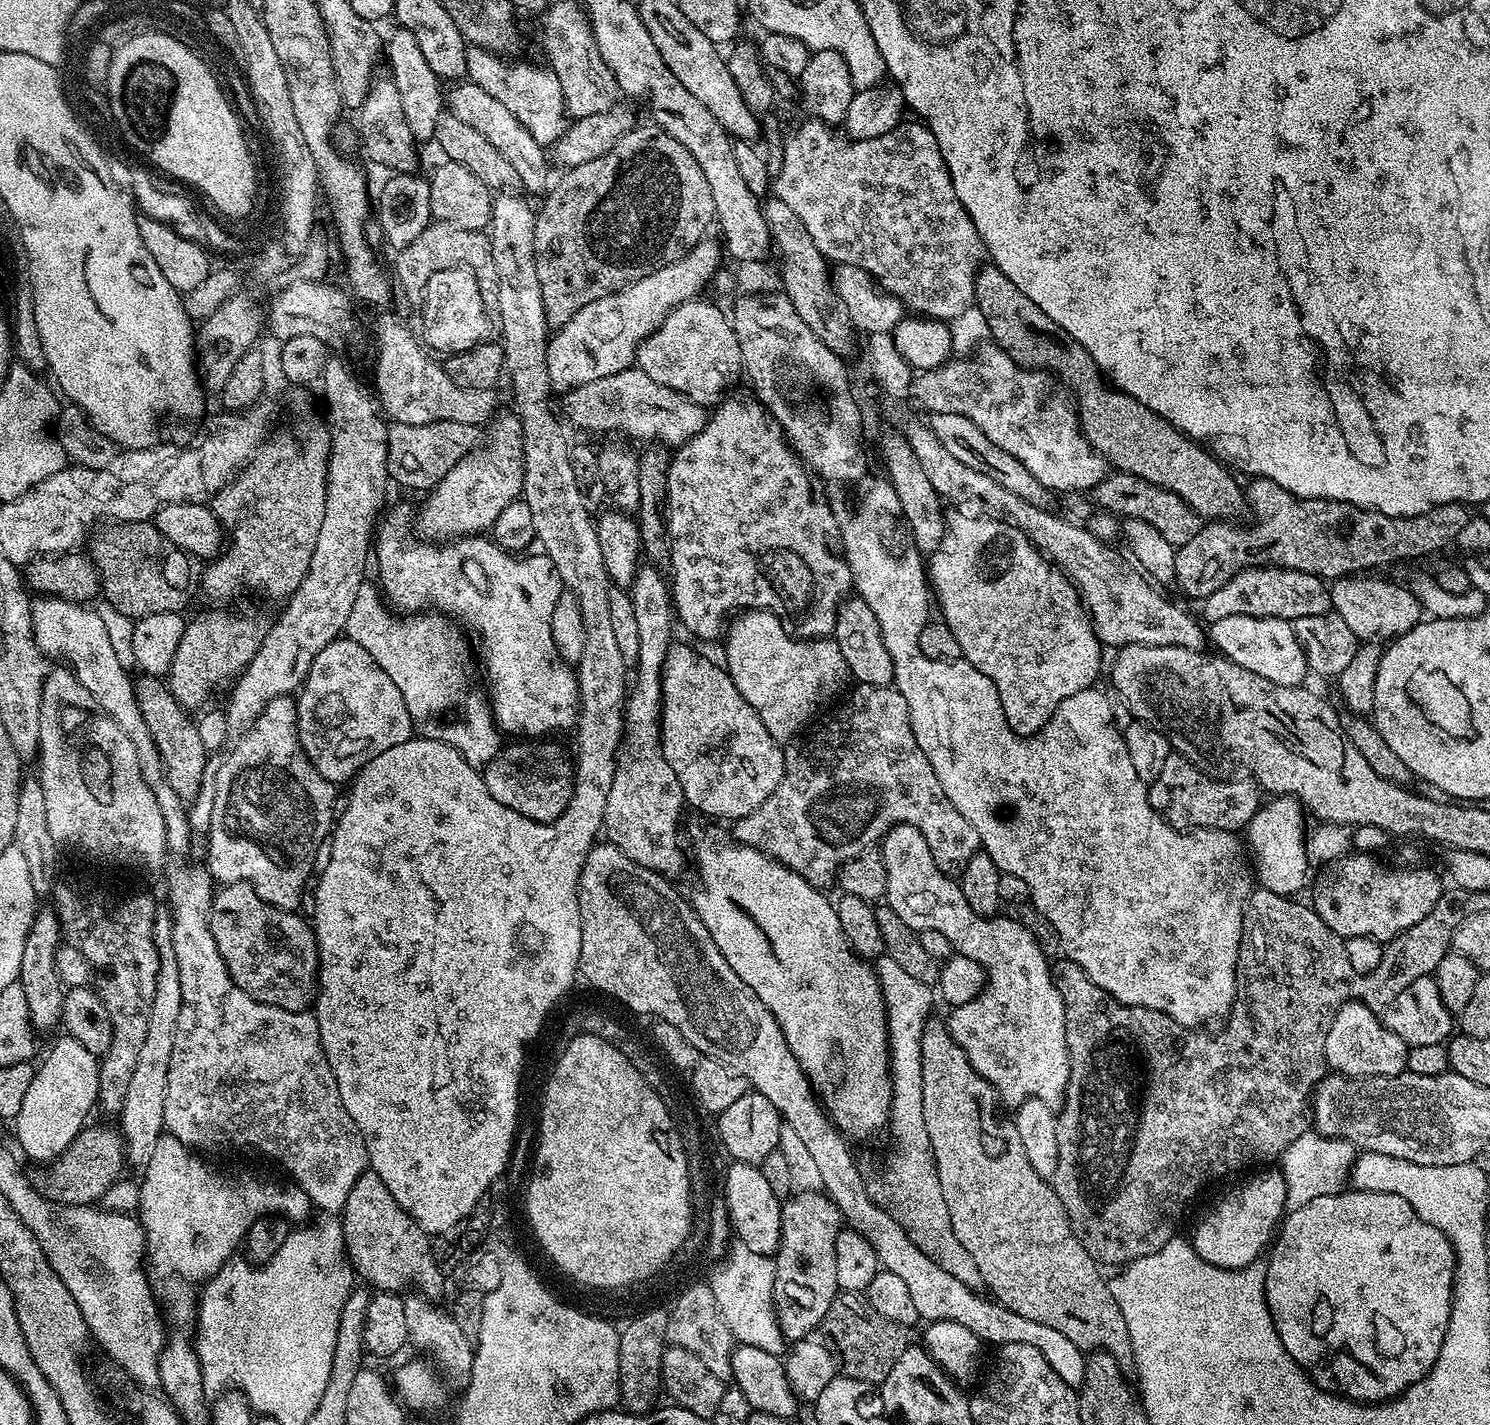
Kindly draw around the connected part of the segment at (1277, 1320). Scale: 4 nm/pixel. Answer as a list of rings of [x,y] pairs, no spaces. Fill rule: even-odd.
[[[1345,1190],[1314,1198],[1306,1202],[1306,1206],[1291,1209],[1283,1217],[1275,1233],[1274,1243],[1266,1256],[1264,1301],[1278,1330],[1278,1338],[1282,1338],[1282,1346],[1286,1346],[1292,1361],[1304,1369],[1322,1391],[1362,1404],[1378,1404],[1386,1400],[1395,1400],[1411,1384],[1421,1380],[1434,1366],[1438,1358],[1438,1350],[1442,1350],[1442,1342],[1446,1338],[1446,1330],[1450,1322],[1452,1283],[1455,1273],[1456,1255],[1446,1234],[1442,1234],[1442,1230],[1438,1230],[1430,1222],[1418,1218],[1414,1206],[1410,1206],[1406,1198],[1398,1194]]]

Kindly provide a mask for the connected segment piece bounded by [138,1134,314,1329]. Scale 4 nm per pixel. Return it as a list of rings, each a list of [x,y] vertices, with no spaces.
[[[160,1136],[154,1154],[150,1154],[148,1163],[143,1165],[144,1180],[139,1183],[138,1219],[144,1228],[146,1271],[152,1293],[162,1305],[165,1321],[171,1327],[173,1324],[176,1328],[188,1329],[193,1327],[196,1318],[198,1286],[237,1255],[244,1236],[258,1218],[282,1216],[300,1226],[314,1212],[306,1190],[294,1182],[267,1180],[252,1172],[241,1176],[219,1172],[196,1156],[199,1155],[178,1142],[178,1138]]]

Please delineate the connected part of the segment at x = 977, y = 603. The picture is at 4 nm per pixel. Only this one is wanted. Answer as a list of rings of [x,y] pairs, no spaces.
[[[951,513],[938,550],[927,561],[926,575],[935,603],[940,603],[939,615],[958,638],[961,657],[994,682],[1010,730],[1019,736],[1037,736],[1070,694],[1097,683],[1102,645],[1076,585],[1050,563],[1021,528],[1003,518],[984,519],[988,520]]]

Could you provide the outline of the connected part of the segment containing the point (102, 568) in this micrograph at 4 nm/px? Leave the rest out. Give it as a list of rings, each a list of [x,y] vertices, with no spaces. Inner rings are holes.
[[[140,520],[137,524],[109,523],[91,537],[87,548],[87,555],[96,565],[97,574],[100,576],[100,592],[103,599],[134,621],[150,614],[183,613],[184,607],[191,602],[192,595],[198,592],[202,584],[202,568],[201,565],[196,565],[199,564],[197,557],[190,556],[178,546],[174,546],[170,538],[162,538],[155,523],[146,520]]]

